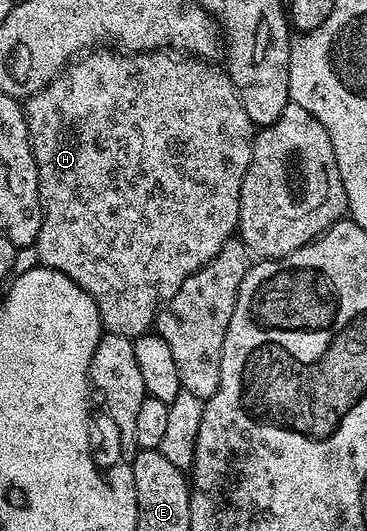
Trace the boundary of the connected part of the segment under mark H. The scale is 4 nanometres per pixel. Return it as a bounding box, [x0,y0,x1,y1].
[25,47,256,339]

